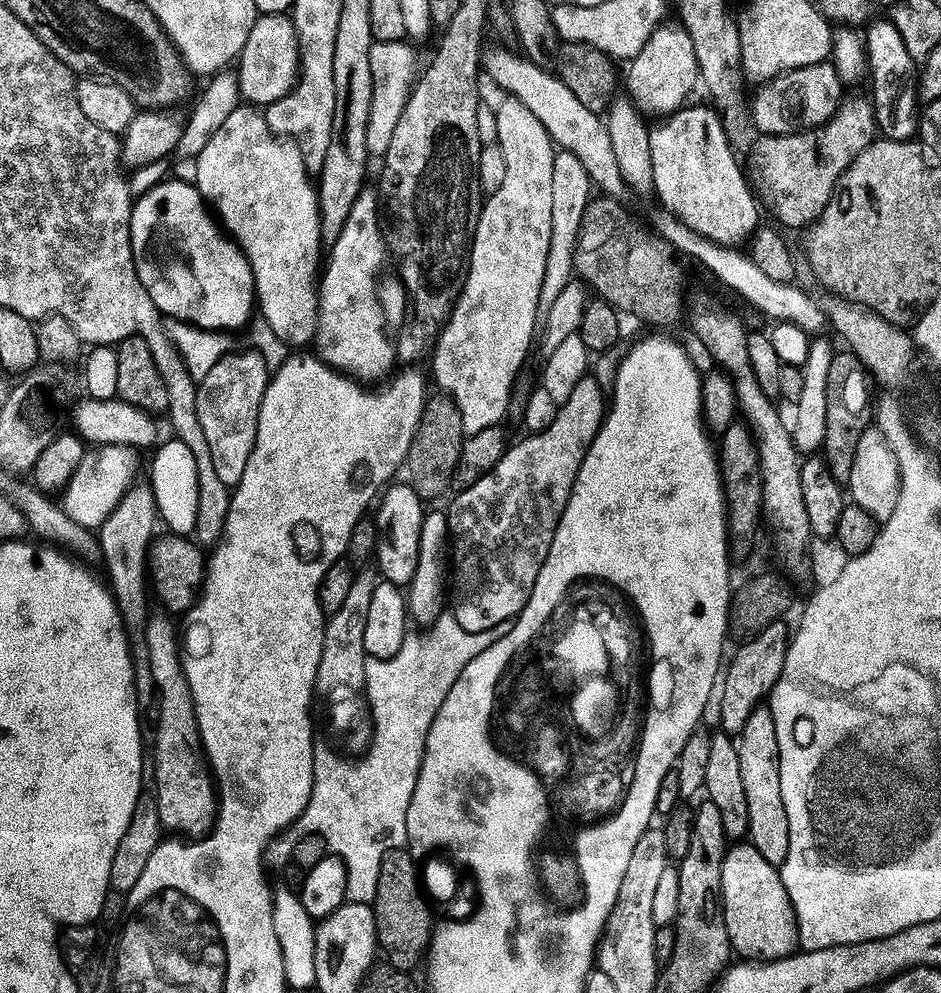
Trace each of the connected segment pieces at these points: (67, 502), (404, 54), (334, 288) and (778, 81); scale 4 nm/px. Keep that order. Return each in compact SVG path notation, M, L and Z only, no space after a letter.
M107 444L88 451L61 493L60 506L84 528L98 530L135 481L137 451L126 444Z
M407 39L394 42L375 41L370 46L370 78L372 93L370 94L370 118L366 121L366 150L369 157L383 158L390 146L390 138L398 126L398 118L402 118L402 110L412 93L412 85L418 79L416 68L416 52Z
M365 186L358 194L358 198L354 198L354 206L350 206L350 214L346 214L346 222L338 238L327 251L326 263L323 265L322 275L318 280L320 313L316 319L315 351L325 364L329 364L336 371L352 377L357 382L381 381L393 371L392 360L397 359L393 337L391 335L388 337L384 333L386 323L383 308L379 304L378 281L382 276L380 271L384 268L386 240L385 237L384 240L380 237L380 220L376 217L377 193L373 192L371 192L371 187Z
M824 61L814 66L795 68L784 72L767 83L759 85L754 102L750 104L750 115L755 129L761 135L781 136L817 128L837 112L844 99L844 81L835 63Z

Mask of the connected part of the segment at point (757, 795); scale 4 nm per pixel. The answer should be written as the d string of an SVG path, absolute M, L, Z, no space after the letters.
M766 706L755 708L746 718L746 726L736 740L738 763L742 766L742 790L746 794L748 807L747 839L774 865L784 863L790 846L790 822L786 822L786 806L782 802L780 785L780 755L778 754L778 732L774 730L777 717Z

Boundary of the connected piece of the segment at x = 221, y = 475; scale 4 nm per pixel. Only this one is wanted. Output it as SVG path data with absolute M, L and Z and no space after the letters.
M232 350L212 367L204 380L199 381L196 389L198 422L202 422L202 431L206 433L206 442L210 445L210 455L218 479L224 482L229 490L235 488L242 478L246 461L250 458L250 450L254 450L258 414L269 379L268 361L257 351Z

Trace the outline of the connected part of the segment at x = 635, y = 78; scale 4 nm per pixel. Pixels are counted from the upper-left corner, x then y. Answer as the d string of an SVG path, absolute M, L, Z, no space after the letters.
M661 23L660 27L656 28L644 49L627 65L627 95L641 113L657 112L657 117L660 118L685 107L687 100L684 99L691 94L692 87L698 84L694 42L687 29L679 23L668 23Z

